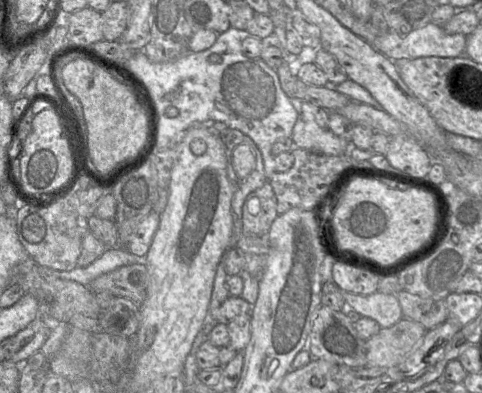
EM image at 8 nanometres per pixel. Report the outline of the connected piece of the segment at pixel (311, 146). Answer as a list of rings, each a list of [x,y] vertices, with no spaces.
[[[300,116],[293,127],[291,139],[295,147],[325,155],[344,155],[351,148],[349,141],[312,121],[305,121]]]

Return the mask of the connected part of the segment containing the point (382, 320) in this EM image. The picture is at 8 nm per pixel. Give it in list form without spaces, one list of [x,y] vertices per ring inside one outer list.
[[[379,291],[366,296],[343,292],[343,298],[354,311],[375,320],[381,328],[389,328],[403,318],[396,295]]]

